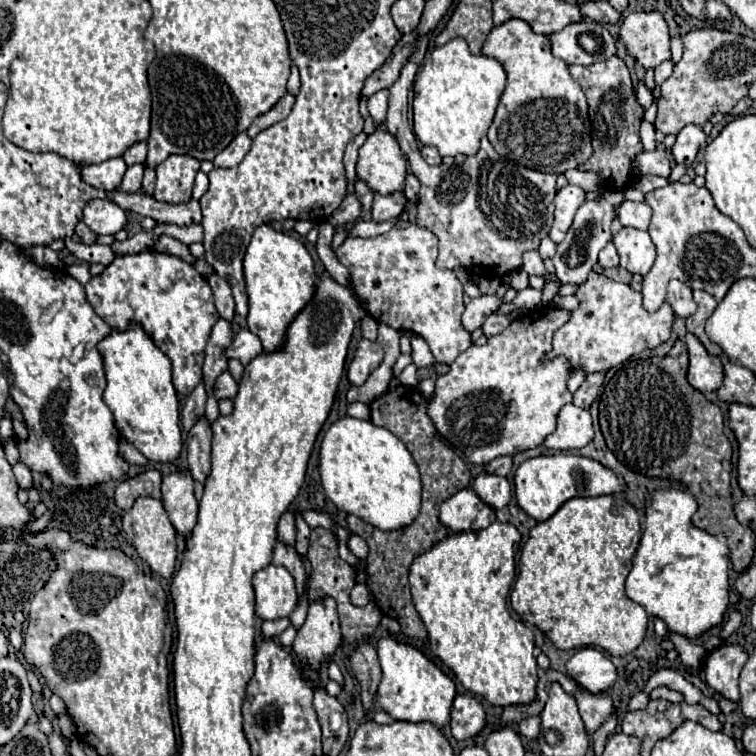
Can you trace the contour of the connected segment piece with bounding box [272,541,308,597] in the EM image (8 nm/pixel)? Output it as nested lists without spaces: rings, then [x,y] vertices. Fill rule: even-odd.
[[[278,541],[276,547],[274,547],[272,563],[274,563],[274,565],[282,565],[282,567],[286,567],[286,569],[290,571],[290,575],[292,575],[294,581],[296,581],[298,597],[302,597],[302,595],[306,593],[306,589],[308,589],[308,575],[306,575],[306,571],[304,571],[304,565],[302,565],[296,549]]]

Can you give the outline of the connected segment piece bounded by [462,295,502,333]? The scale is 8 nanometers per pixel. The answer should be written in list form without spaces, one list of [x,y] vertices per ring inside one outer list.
[[[480,295],[480,297],[472,299],[466,305],[464,313],[462,313],[462,325],[464,325],[464,329],[470,331],[470,333],[474,329],[478,329],[486,321],[486,317],[492,315],[500,307],[500,303],[502,301],[496,295]]]

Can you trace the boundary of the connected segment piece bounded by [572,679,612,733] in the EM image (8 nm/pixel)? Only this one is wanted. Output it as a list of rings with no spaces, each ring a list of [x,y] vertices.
[[[572,679],[572,695],[578,701],[580,715],[588,733],[594,733],[610,717],[612,699],[608,695],[592,695],[588,691],[582,691],[574,679]]]

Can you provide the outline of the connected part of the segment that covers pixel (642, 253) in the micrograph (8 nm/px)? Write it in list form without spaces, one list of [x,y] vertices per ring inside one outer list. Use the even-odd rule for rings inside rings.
[[[624,227],[618,235],[614,235],[612,243],[620,255],[620,267],[628,269],[630,273],[646,275],[656,259],[656,249],[646,231]]]

